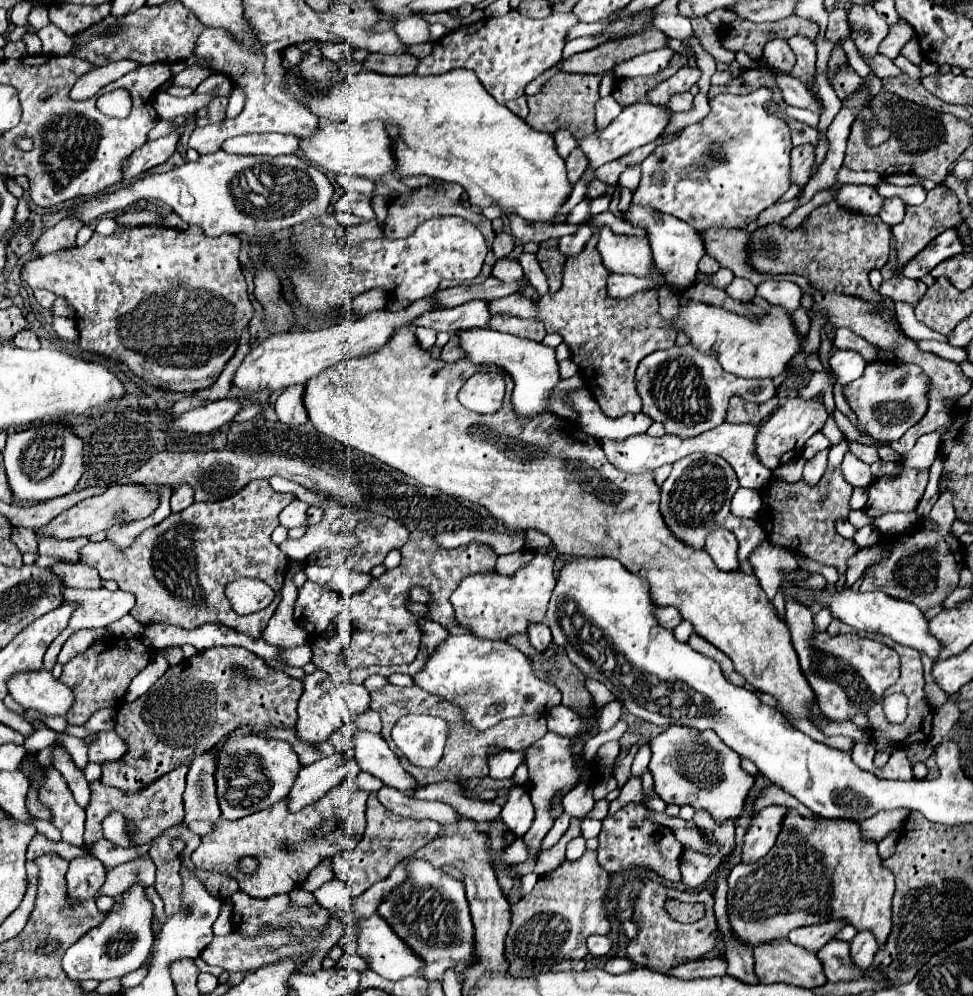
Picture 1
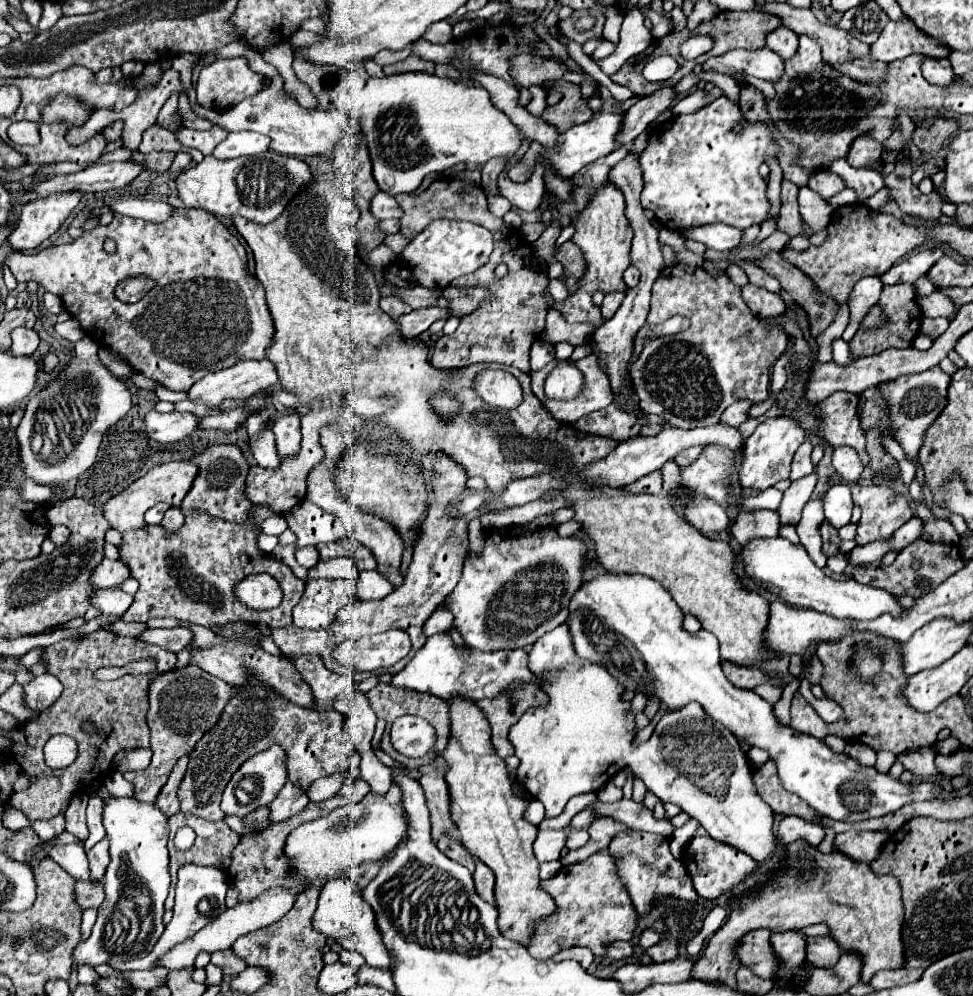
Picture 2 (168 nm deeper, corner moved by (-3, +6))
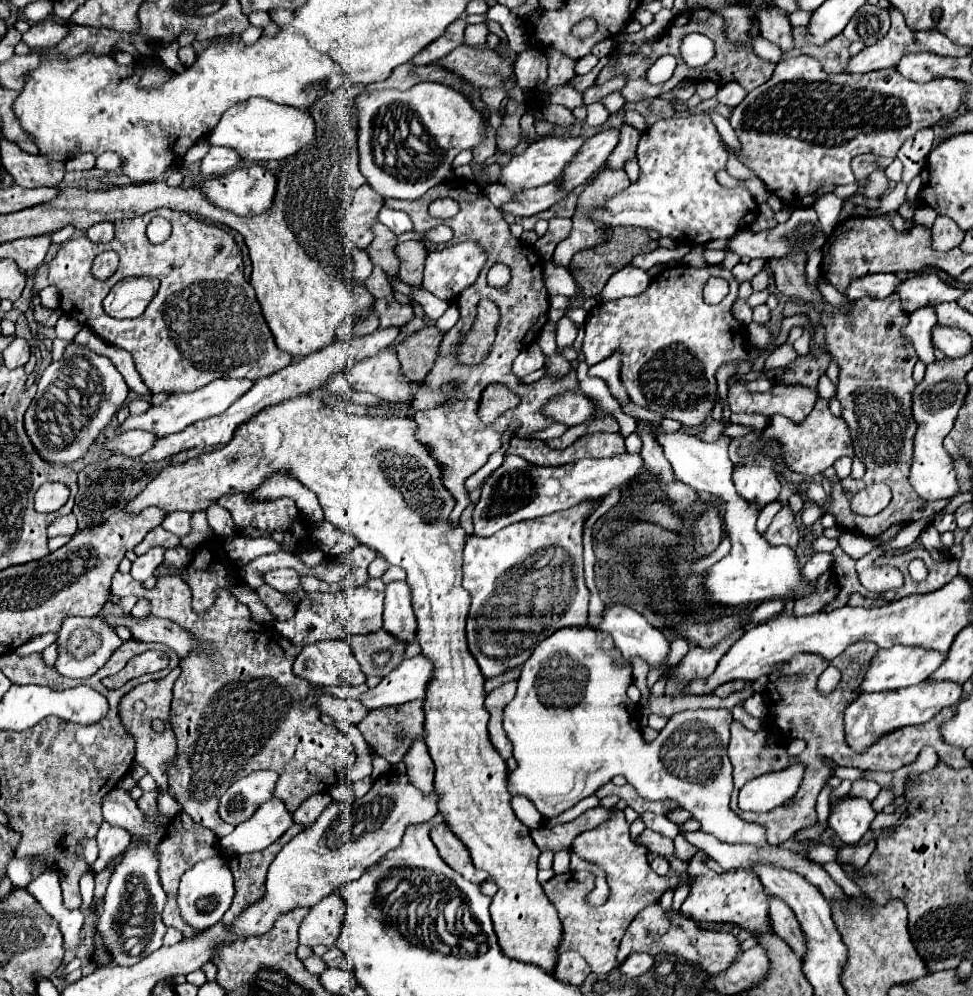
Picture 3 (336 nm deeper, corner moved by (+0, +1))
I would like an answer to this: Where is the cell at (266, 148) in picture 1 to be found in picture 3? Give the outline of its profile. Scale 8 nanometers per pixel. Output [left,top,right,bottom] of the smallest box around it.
[200,147,240,177]

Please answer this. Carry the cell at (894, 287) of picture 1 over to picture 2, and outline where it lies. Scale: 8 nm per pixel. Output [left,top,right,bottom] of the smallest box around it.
[917,290,955,318]

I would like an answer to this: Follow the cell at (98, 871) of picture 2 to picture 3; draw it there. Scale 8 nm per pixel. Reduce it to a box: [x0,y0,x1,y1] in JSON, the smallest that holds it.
[94,821,130,873]

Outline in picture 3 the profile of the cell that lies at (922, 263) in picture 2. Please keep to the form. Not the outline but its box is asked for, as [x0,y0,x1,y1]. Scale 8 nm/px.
[844,273,900,301]

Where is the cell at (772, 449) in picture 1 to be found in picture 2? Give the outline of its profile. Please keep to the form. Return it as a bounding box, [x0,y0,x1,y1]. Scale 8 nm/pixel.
[739,416,805,490]

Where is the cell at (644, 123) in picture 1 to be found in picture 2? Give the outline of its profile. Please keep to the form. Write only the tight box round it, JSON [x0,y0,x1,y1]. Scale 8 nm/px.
[543,112,625,178]

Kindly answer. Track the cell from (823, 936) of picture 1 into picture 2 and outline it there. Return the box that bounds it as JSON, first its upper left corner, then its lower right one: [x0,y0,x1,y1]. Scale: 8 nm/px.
[771,930,807,966]

